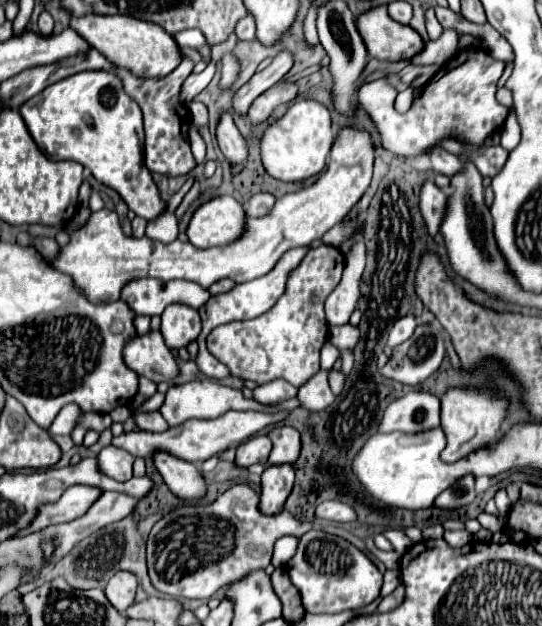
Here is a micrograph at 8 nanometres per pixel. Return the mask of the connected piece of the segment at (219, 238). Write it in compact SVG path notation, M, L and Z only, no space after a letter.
M231 195L215 197L195 209L187 227L189 243L201 249L231 243L239 237L243 219L245 211Z

